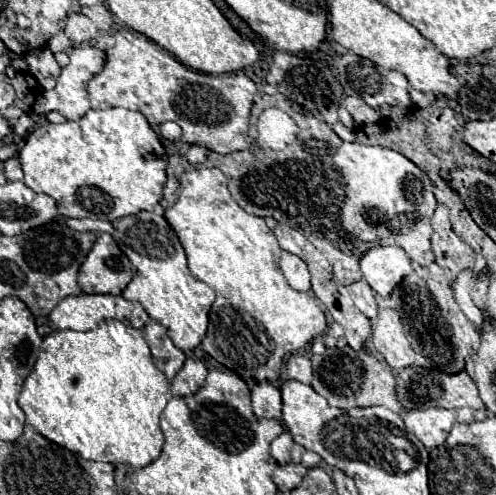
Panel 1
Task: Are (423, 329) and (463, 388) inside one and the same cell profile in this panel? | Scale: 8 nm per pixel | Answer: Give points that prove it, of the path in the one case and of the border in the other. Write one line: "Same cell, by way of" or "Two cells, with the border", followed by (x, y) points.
Two cells, with the border (395, 372), (407, 366), (420, 366), (421, 368), (438, 370), (445, 374), (458, 374), (464, 371)

